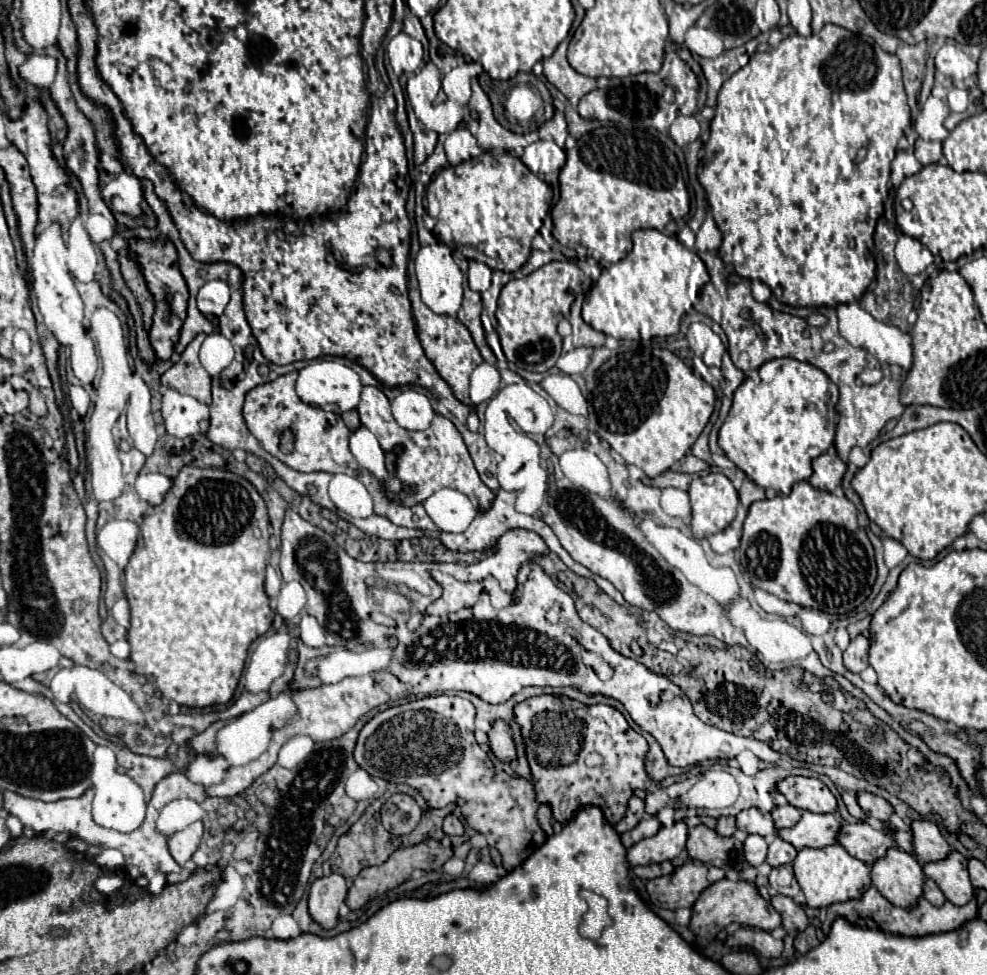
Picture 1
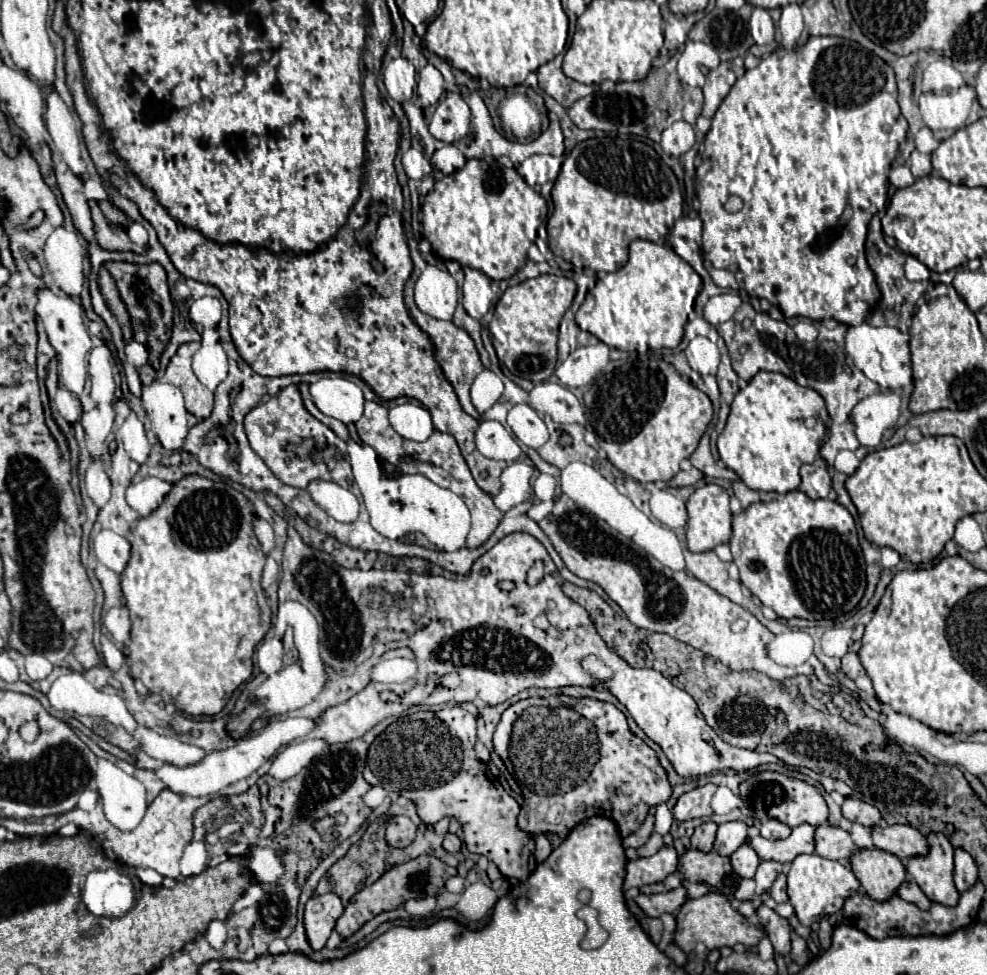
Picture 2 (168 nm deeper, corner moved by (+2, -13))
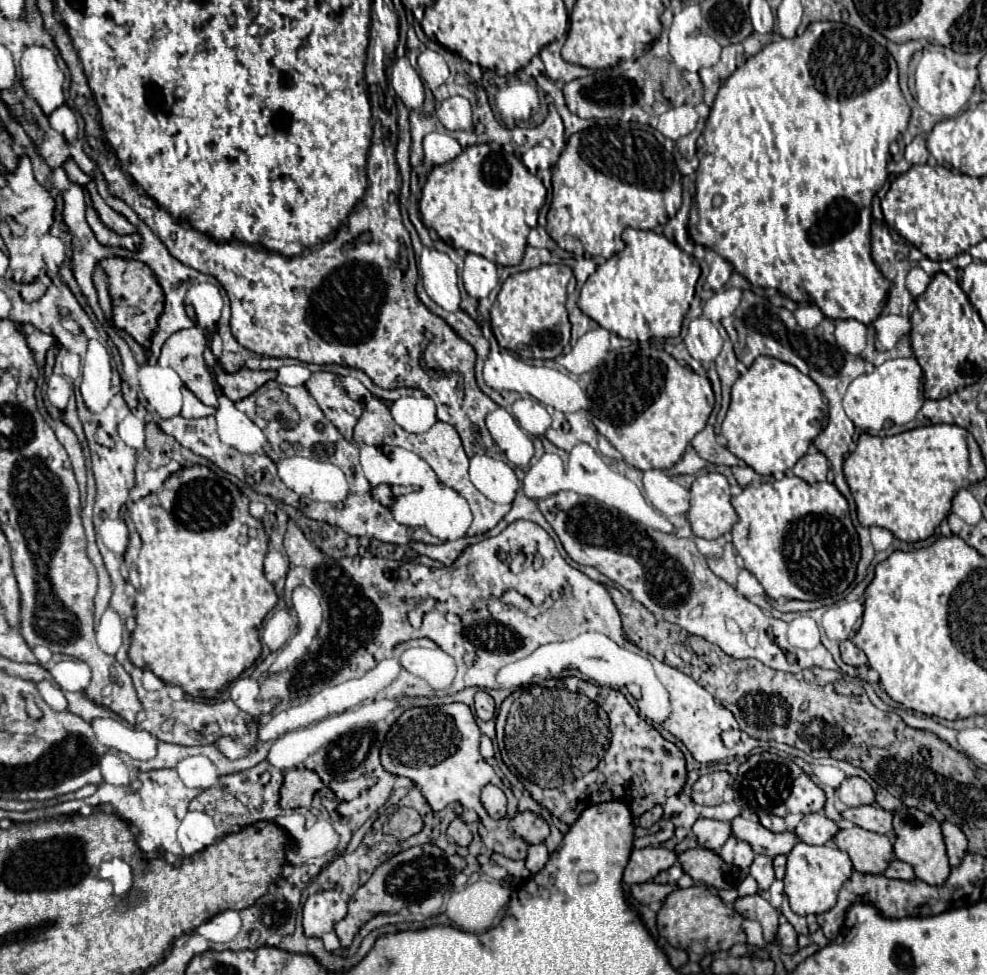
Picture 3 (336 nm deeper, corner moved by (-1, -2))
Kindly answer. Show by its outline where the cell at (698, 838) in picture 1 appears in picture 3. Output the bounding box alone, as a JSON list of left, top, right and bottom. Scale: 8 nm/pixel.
[679,847,725,889]

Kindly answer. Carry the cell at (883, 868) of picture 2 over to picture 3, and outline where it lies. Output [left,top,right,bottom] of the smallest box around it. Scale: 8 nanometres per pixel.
[833,827,893,873]

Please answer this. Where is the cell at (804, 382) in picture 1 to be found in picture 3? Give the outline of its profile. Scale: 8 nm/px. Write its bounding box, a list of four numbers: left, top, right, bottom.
[721,355,827,475]

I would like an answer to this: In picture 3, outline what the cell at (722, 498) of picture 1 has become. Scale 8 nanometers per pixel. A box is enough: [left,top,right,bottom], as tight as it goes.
[687,473,739,539]

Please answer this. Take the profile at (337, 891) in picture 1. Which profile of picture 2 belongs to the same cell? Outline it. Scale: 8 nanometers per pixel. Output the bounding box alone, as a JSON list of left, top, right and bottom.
[304,892,344,950]

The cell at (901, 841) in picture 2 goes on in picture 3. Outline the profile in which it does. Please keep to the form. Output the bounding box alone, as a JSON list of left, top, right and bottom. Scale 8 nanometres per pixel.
[841,805,893,835]

